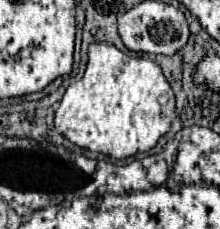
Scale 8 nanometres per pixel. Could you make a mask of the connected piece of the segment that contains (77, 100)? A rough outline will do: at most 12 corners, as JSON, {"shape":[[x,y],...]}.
{"shape":[[91,43],[55,129],[125,159],[153,149],[175,93],[159,65]]}

